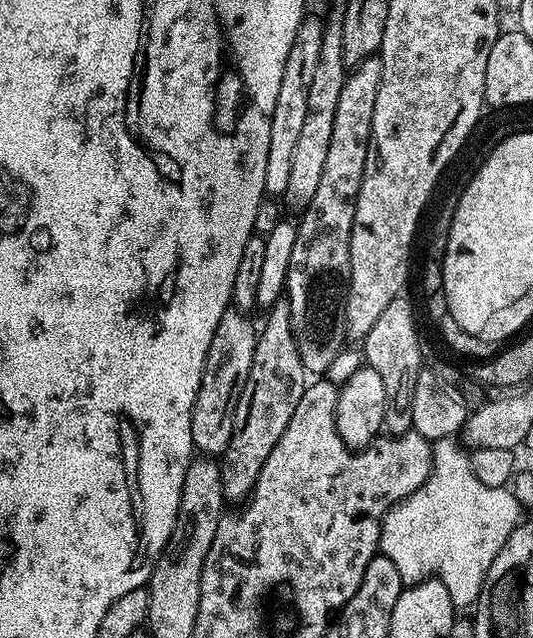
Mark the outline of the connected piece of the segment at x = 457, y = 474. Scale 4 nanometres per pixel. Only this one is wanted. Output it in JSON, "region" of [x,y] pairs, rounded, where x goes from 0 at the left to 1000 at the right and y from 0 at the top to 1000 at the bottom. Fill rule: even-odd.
{"region":[[[846,687],[814,691],[809,741],[786,765],[775,768],[771,774],[747,785],[739,793],[728,796],[726,807],[720,809],[719,820],[711,829],[711,865],[726,871],[730,881],[737,881],[737,887],[745,887],[745,900],[752,900],[758,917],[769,918],[773,915],[788,915],[794,909],[820,908],[835,918],[835,925],[842,925],[842,937],[852,944],[856,955],[869,956],[869,953],[876,951],[876,955],[882,955],[897,942],[899,926],[906,923],[906,908],[914,904],[914,889],[929,879],[929,867],[936,865],[947,851],[951,829],[947,831],[944,824],[944,813],[962,803],[962,790],[959,787],[959,784],[962,785],[962,777],[951,765],[919,765],[902,755],[895,755],[895,749],[884,735],[878,713],[872,708],[871,712],[861,708],[852,696],[854,693]]]}

